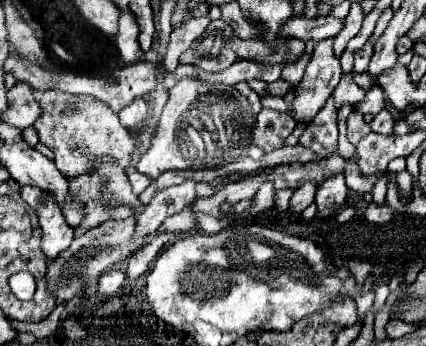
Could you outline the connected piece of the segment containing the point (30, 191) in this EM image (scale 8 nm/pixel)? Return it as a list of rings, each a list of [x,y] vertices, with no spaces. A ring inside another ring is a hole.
[[[23,186],[21,196],[39,216],[39,226],[43,234],[41,250],[49,260],[57,258],[73,242],[73,228],[65,222],[61,208],[57,206],[57,200],[53,198],[53,194],[45,194],[35,186]]]

